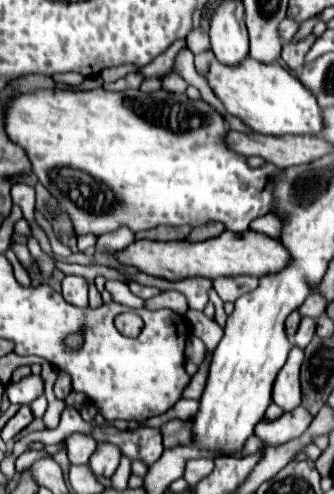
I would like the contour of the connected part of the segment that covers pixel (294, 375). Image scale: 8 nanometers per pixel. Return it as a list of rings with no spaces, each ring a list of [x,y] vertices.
[[[293,346],[287,364],[279,370],[273,384],[273,402],[287,412],[301,404],[301,388],[299,388],[301,362],[303,362],[303,350]]]

